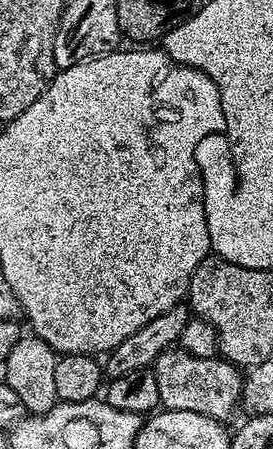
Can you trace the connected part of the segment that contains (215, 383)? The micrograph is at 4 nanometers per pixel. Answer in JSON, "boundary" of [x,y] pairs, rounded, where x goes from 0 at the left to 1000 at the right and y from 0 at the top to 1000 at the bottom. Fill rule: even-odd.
{"boundary":[[[623,775],[575,795],[553,822],[568,829],[568,846],[590,851],[590,904],[601,911],[729,918],[821,942],[875,913],[886,826],[806,793],[733,797],[700,793],[681,780]]]}

